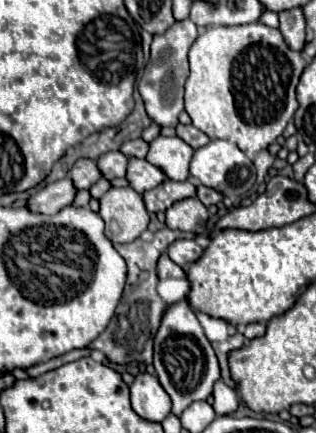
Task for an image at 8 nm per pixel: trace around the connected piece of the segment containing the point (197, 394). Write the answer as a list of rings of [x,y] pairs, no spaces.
[[[179,301],[167,307],[163,313],[159,331],[155,335],[153,343],[153,367],[157,373],[157,379],[161,387],[167,391],[167,395],[173,401],[173,415],[181,415],[185,407],[189,407],[193,401],[203,401],[213,393],[213,385],[221,379],[219,363],[215,357],[215,351],[211,343],[207,341],[201,323],[197,321],[193,309],[189,303]]]

